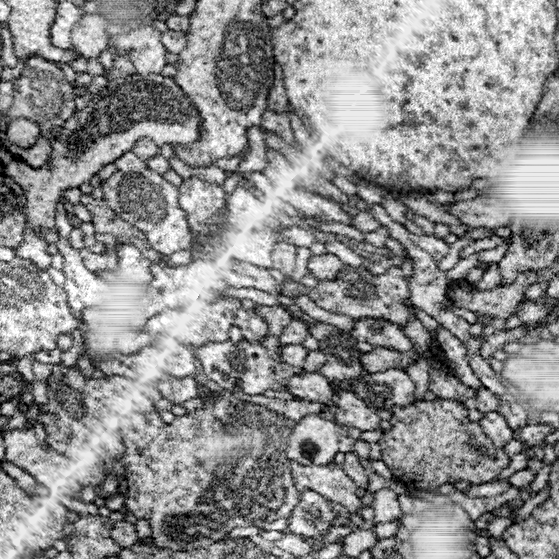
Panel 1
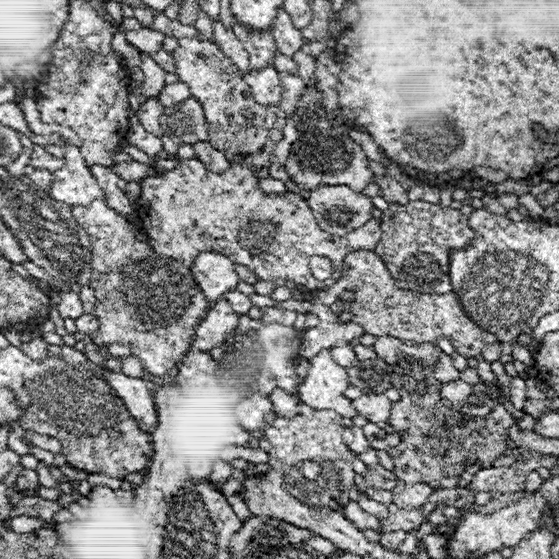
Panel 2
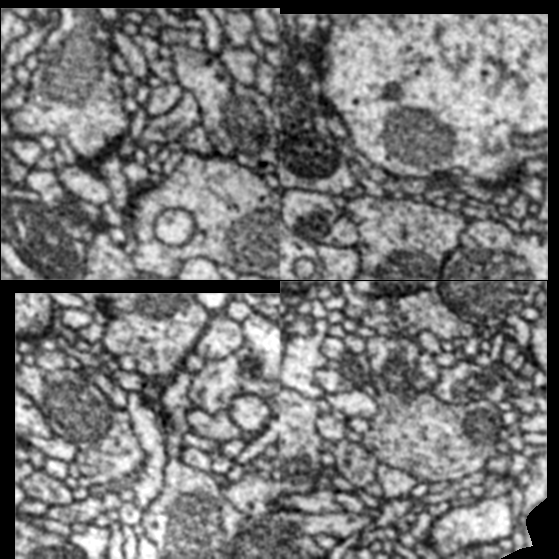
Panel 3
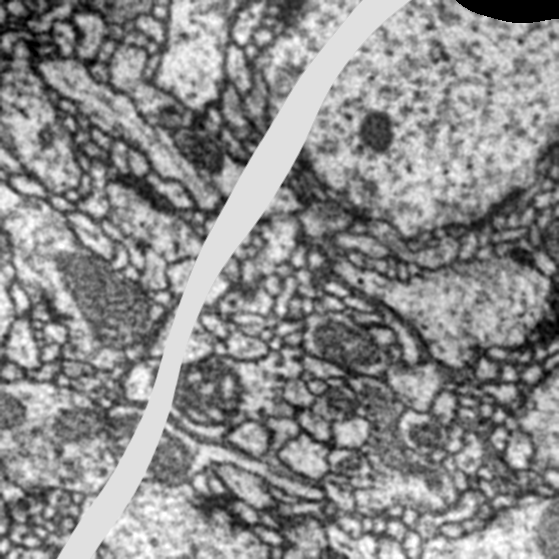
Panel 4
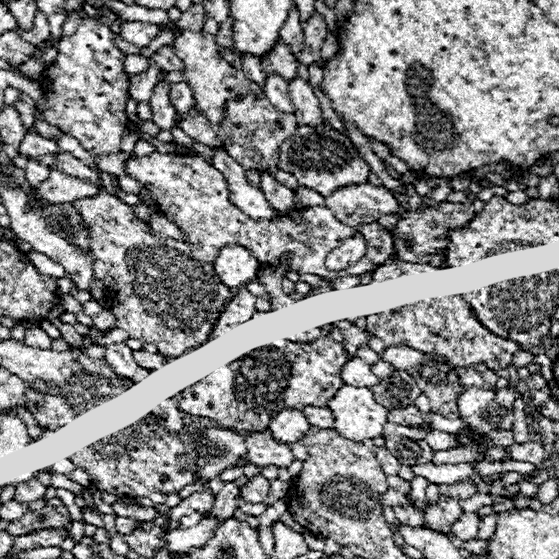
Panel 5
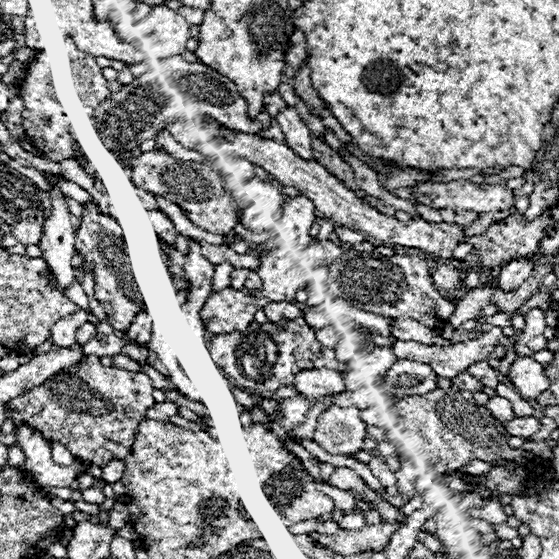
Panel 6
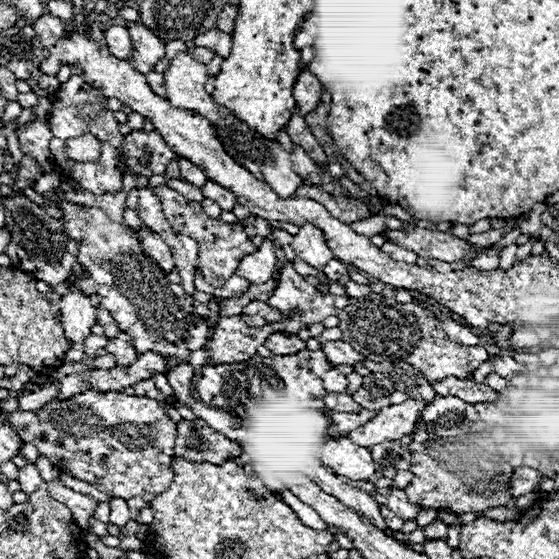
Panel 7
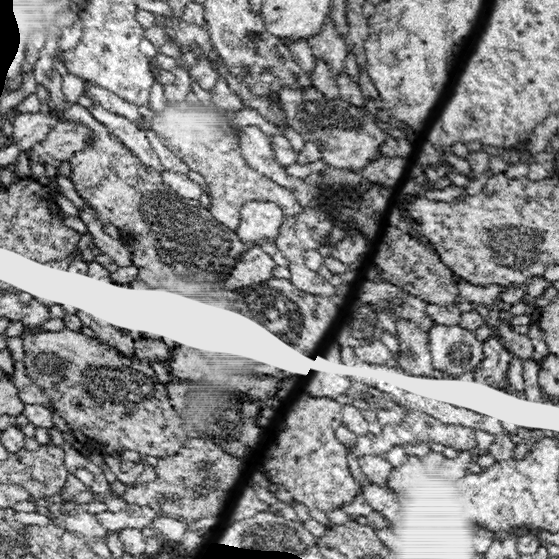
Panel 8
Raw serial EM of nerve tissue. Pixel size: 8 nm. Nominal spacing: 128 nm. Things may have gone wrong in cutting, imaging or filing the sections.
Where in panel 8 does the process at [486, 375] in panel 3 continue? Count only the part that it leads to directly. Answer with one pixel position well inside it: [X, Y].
[455, 351]

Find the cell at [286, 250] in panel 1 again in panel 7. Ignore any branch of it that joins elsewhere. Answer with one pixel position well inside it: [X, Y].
[310, 245]

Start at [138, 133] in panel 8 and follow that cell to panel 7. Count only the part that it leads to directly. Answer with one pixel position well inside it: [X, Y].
[153, 244]

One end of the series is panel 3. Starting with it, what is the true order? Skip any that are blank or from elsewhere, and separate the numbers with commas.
3, 2, 5, 8, 4, 7, 6, 1

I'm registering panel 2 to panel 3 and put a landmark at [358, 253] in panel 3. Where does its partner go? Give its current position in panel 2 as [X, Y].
[381, 249]

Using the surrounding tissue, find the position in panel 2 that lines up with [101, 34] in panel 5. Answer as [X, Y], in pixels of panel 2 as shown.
[94, 37]

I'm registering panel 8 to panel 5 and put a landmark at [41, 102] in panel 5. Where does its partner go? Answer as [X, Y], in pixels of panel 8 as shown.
[73, 41]

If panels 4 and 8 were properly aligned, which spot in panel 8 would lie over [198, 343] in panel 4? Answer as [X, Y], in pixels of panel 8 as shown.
[255, 268]

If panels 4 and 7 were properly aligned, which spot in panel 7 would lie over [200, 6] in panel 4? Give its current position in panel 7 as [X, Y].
[266, 17]

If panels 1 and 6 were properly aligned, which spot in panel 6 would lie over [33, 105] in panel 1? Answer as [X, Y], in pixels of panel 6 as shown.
[46, 99]

